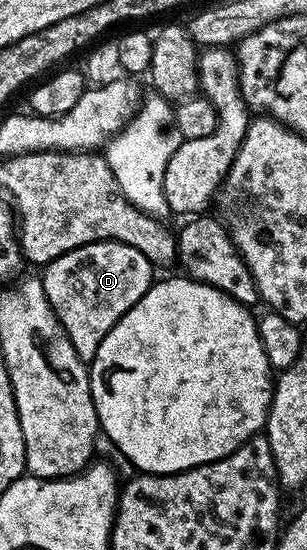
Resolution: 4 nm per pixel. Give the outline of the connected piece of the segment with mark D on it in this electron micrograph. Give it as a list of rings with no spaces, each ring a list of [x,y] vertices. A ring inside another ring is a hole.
[[[94,241],[42,266],[45,295],[83,362],[90,363],[94,359],[97,347],[101,347],[101,339],[105,339],[125,311],[132,309],[145,291],[151,289],[151,272],[151,261],[145,259],[137,247],[129,247],[120,241]]]

